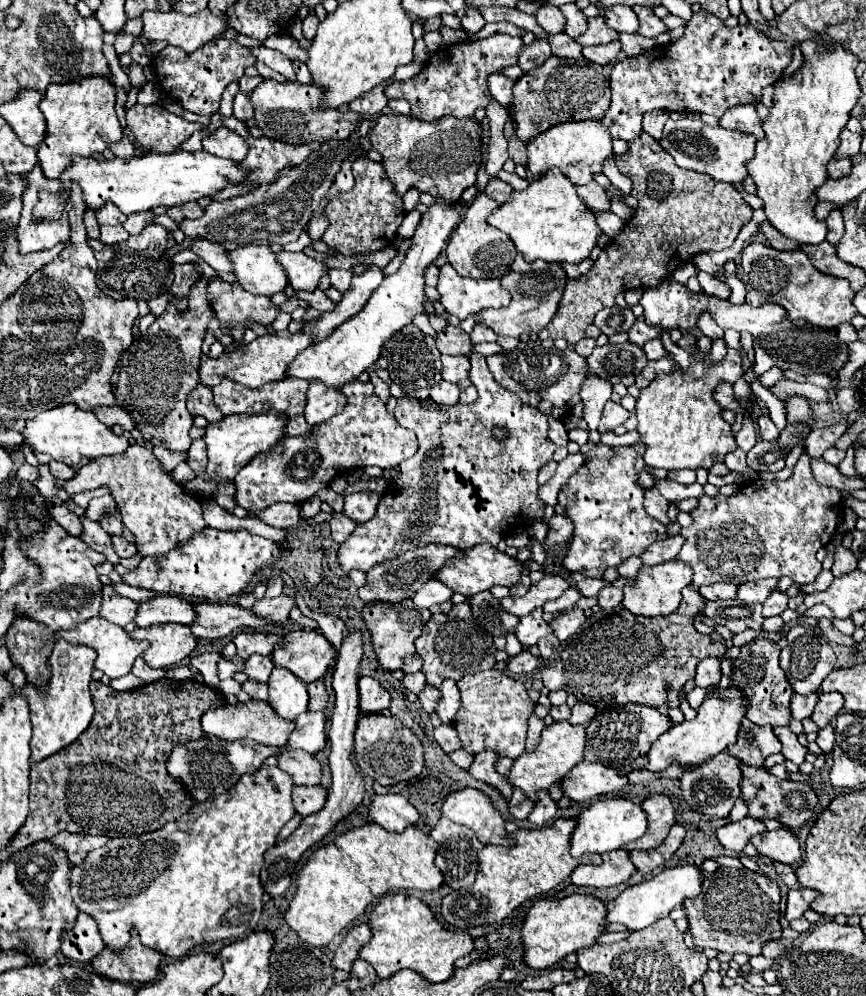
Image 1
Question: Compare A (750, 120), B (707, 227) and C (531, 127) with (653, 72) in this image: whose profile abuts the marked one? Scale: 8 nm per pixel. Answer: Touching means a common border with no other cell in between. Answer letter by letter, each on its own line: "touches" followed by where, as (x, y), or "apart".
A: touches (735, 105)
B: touches (635, 137)
C: touches (609, 97)

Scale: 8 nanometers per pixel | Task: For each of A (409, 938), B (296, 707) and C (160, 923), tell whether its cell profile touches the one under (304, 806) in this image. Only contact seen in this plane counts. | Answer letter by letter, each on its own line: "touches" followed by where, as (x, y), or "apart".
A: apart
B: apart
C: touches (292, 800)

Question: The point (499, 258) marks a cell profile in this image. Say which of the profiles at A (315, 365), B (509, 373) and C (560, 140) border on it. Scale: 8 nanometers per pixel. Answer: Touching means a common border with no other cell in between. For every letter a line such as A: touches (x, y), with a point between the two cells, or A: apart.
A: touches (451, 233)
B: apart
C: apart

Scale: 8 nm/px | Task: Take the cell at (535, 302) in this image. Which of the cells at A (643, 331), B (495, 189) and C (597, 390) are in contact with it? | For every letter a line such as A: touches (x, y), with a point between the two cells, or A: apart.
A: apart
B: apart
C: apart

